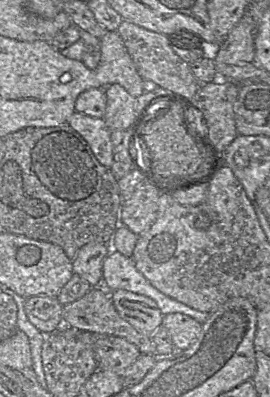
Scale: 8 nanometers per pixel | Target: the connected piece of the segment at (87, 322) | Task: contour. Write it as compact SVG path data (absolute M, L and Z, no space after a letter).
M101 284L99 287L92 287L82 298L64 305L62 314L63 325L79 330L122 337L134 344L141 354L154 355L155 345L152 341L152 337L140 333L119 315L113 304L110 292L112 291L108 291Z

